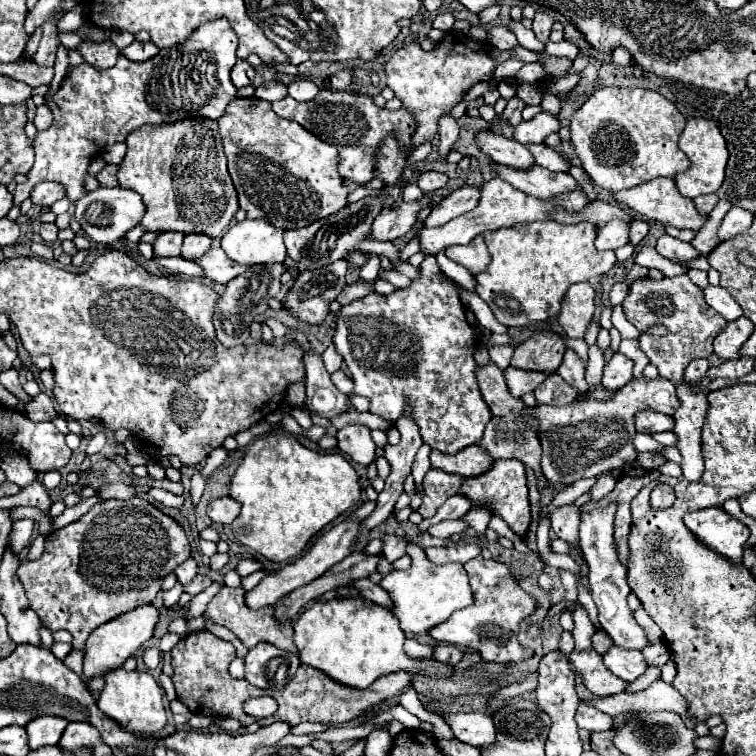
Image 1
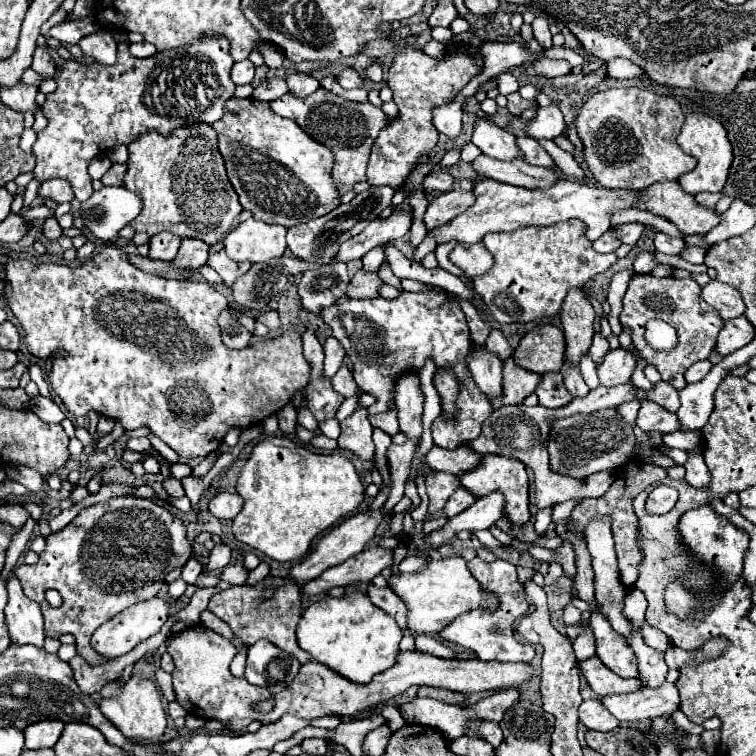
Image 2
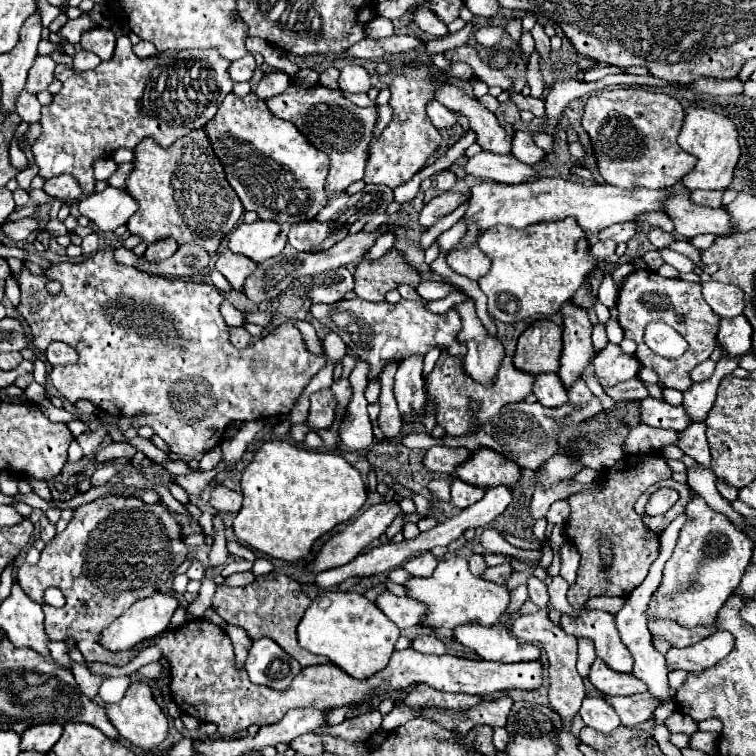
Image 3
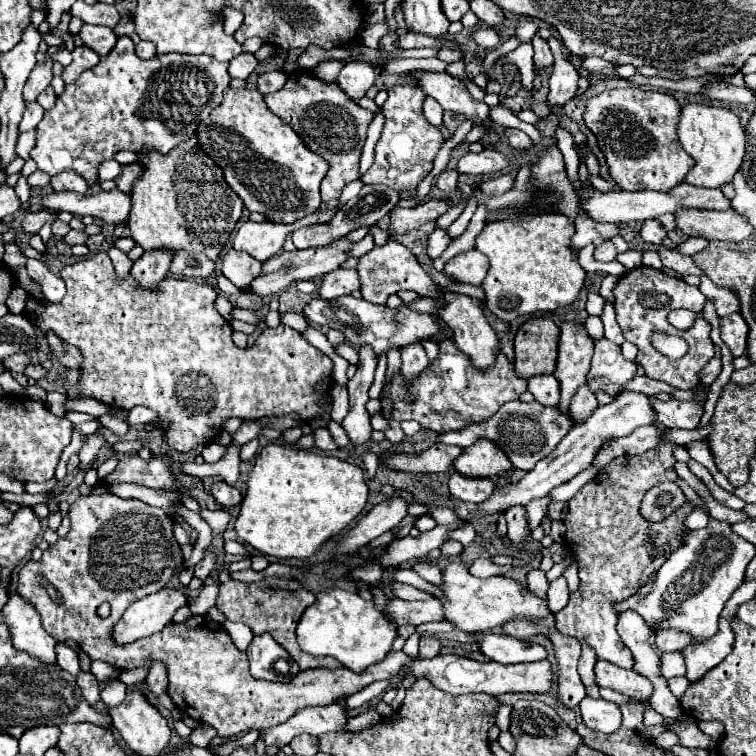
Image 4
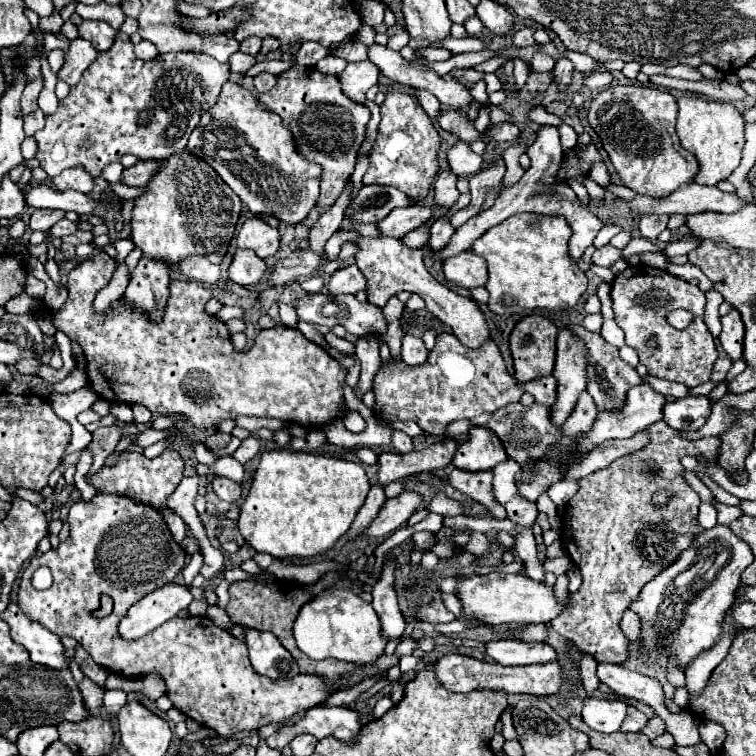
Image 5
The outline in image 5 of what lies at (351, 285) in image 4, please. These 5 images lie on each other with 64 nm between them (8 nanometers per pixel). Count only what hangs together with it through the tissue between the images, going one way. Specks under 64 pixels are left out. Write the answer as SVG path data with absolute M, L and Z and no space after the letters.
M356 264L348 268L340 268L330 276L330 282L326 284L328 294L338 296L338 294L356 294L358 290L364 290L366 280L362 272L356 268Z

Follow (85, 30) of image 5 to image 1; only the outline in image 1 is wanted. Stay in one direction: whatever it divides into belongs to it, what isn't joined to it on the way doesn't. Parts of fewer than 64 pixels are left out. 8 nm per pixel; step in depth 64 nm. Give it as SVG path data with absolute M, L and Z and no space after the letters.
M84 40L84 42L80 42L78 52L84 58L84 62L94 66L96 70L112 68L116 64L116 60L118 60L118 54L120 54L120 50L110 40L106 40L106 42Z

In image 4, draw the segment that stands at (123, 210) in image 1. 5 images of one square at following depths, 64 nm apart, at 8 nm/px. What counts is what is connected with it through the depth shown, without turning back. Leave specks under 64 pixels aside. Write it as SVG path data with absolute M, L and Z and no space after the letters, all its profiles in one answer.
M120 190L96 192L96 194L76 194L76 192L60 192L50 196L40 196L42 206L48 210L72 212L76 216L94 216L104 220L106 224L124 224L132 210L130 194Z

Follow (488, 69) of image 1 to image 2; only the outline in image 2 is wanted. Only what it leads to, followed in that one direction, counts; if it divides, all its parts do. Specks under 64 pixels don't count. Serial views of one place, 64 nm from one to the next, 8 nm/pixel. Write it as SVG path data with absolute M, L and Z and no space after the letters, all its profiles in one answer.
M464 44L448 46L442 60L432 58L414 46L404 46L388 70L388 86L398 104L398 118L384 128L374 142L368 164L368 184L402 186L420 156L437 144L439 133L432 124L432 108L446 104L446 98L456 98L456 94L480 72L482 68L476 66L476 60L466 52Z

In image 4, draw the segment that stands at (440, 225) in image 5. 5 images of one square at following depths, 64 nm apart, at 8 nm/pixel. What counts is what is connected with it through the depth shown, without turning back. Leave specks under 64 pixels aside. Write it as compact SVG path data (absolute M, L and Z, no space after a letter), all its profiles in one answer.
M436 228L436 230L430 234L430 238L428 238L428 250L426 250L426 254L428 254L430 258L438 258L438 256L448 248L448 244L450 244L448 232Z

